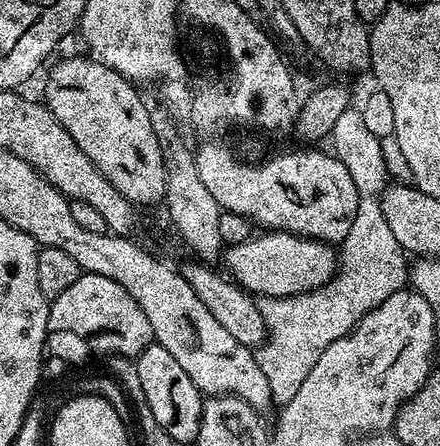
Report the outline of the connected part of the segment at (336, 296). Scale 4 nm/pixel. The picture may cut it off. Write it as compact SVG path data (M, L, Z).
M359 108L341 112L337 124L333 124L330 142L335 158L349 168L349 176L357 184L357 216L353 216L353 228L349 228L349 236L345 236L338 251L336 272L324 286L297 296L258 299L267 340L254 355L269 382L271 401L275 404L287 403L296 395L297 388L329 344L350 333L367 313L409 282L409 255L393 237L380 198L389 185L384 143L365 128Z

